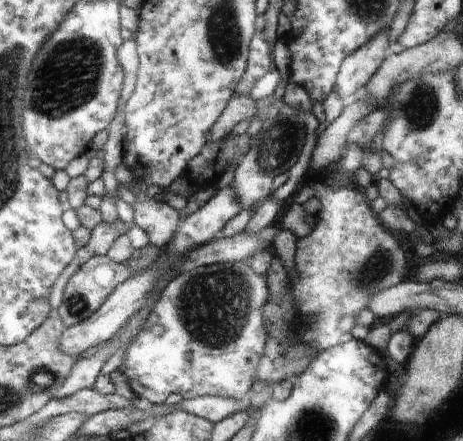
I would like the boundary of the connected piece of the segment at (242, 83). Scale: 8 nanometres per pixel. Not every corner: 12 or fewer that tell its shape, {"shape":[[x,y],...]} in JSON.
{"shape":[[266,27],[250,42],[247,68],[236,93],[249,95],[257,79],[273,69],[277,39]]}

